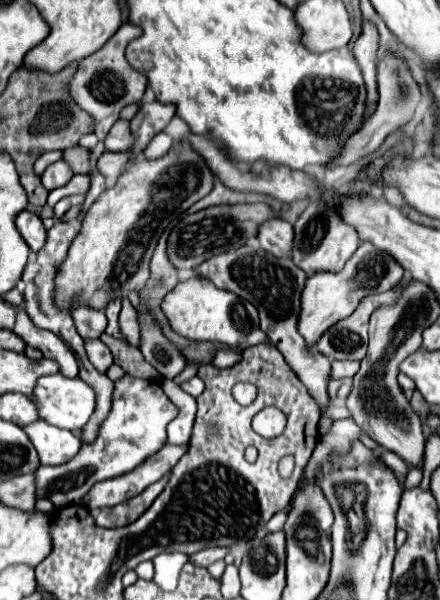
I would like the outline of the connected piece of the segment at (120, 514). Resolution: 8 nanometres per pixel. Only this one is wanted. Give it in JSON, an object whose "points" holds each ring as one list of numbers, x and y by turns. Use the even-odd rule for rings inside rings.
{"points":[[170,473,164,475,160,481,152,483,140,495,136,495,128,501,122,501,120,505,114,505,114,507,108,507,108,509,92,509,90,513,96,519,96,525,112,529,112,527,124,527,124,525,134,523,154,503,154,499,164,491,168,477,170,477]]}

